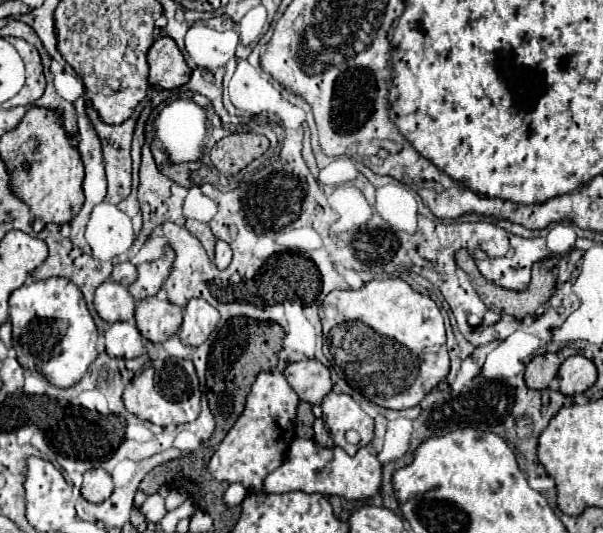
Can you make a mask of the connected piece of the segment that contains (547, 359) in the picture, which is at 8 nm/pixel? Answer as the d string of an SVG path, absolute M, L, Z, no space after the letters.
M544 353L530 359L526 365L526 385L530 389L546 389L548 383L556 377L560 359L556 353Z

